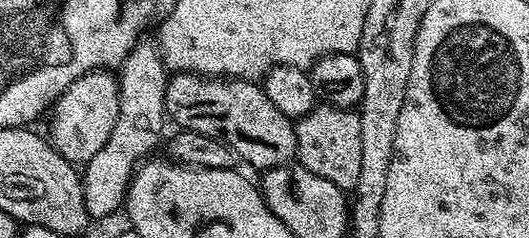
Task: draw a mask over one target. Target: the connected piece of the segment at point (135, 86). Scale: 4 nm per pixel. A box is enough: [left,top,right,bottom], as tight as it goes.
[81,36,171,219]

